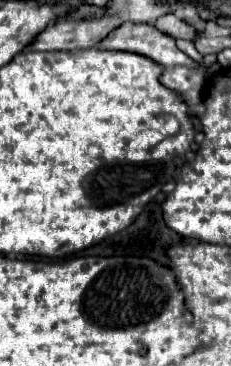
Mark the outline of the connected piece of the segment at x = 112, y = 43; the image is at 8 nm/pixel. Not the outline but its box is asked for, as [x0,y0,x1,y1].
[100,24,199,68]

